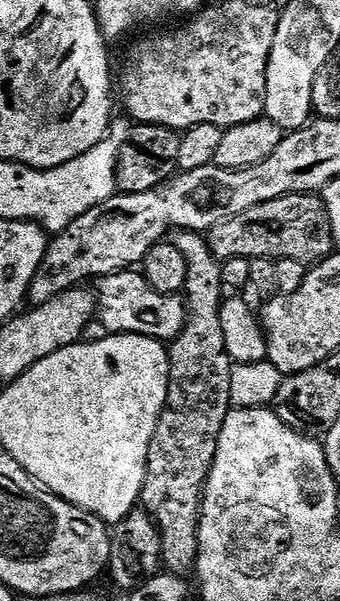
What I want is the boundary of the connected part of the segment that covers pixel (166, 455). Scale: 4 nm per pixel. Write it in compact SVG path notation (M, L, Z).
M177 230L171 236L170 242L180 250L186 262L186 285L183 294L188 319L184 322L182 333L178 333L178 337L171 340L168 347L170 377L166 405L162 409L160 420L154 429L154 437L150 441L144 487L140 490L140 503L148 516L156 522L164 554L163 566L177 577L188 577L196 570L197 529L200 527L200 500L203 498L204 483L208 480L209 471L213 467L222 425L229 411L233 410L230 401L230 373L234 362L227 353L226 340L222 335L222 324L219 320L220 307L226 300L221 260L214 257L207 238L199 231Z

